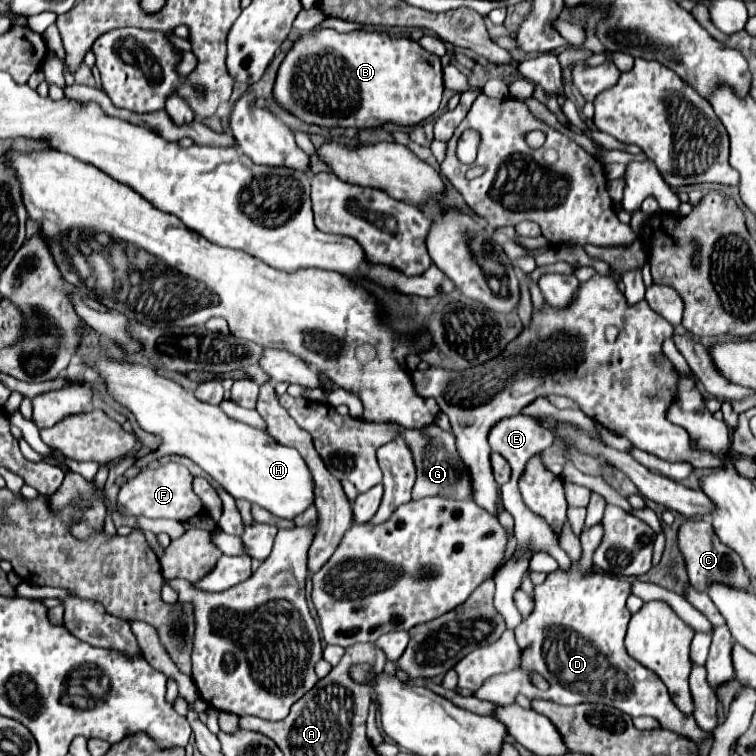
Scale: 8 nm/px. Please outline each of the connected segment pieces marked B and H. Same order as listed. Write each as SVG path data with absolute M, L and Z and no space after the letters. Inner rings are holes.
M314 29L294 41L286 53L274 83L274 101L298 117L306 125L326 129L368 129L380 127L388 121L398 125L418 125L440 107L442 99L442 63L440 57L422 49L406 35L390 37L386 31L350 31L338 33L334 29Z
M98 357L96 371L106 381L108 391L116 397L116 401L134 413L140 427L162 439L162 447L138 459L135 462L137 467L144 469L165 455L180 455L198 463L234 499L246 499L276 517L294 521L310 505L314 505L314 481L308 465L296 449L272 441L266 431L262 433L260 429L228 419L220 407L198 401L194 393L156 375L154 369Z

